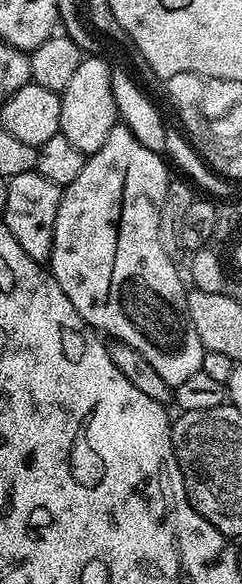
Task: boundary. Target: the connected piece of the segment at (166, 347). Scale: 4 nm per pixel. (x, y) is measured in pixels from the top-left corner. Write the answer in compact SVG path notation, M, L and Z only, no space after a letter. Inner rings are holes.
M117 124L110 132L110 136L106 136L106 144L102 144L102 148L98 148L98 152L85 157L82 172L74 179L74 184L63 187L58 204L58 220L54 220L54 248L52 249L50 273L54 276L58 288L62 288L62 292L66 292L70 304L74 304L74 308L78 308L78 316L82 316L82 320L86 320L88 325L101 335L130 344L130 348L142 352L142 356L146 356L146 360L150 360L154 372L158 372L158 376L162 376L162 380L166 380L175 388L178 384L182 384L182 380L187 380L190 376L194 376L194 372L201 370L200 365L204 359L205 348L202 340L198 340L198 332L194 332L194 324L190 324L186 282L184 286L183 280L180 279L179 268L172 263L175 262L173 255L168 254L166 248L162 248L162 240L160 239L160 205L162 200L166 200L166 188L170 181L168 168L170 169L169 163L159 153L151 151L150 148L146 148L145 145L138 142L138 138L134 136L134 132L130 130L128 125Z

